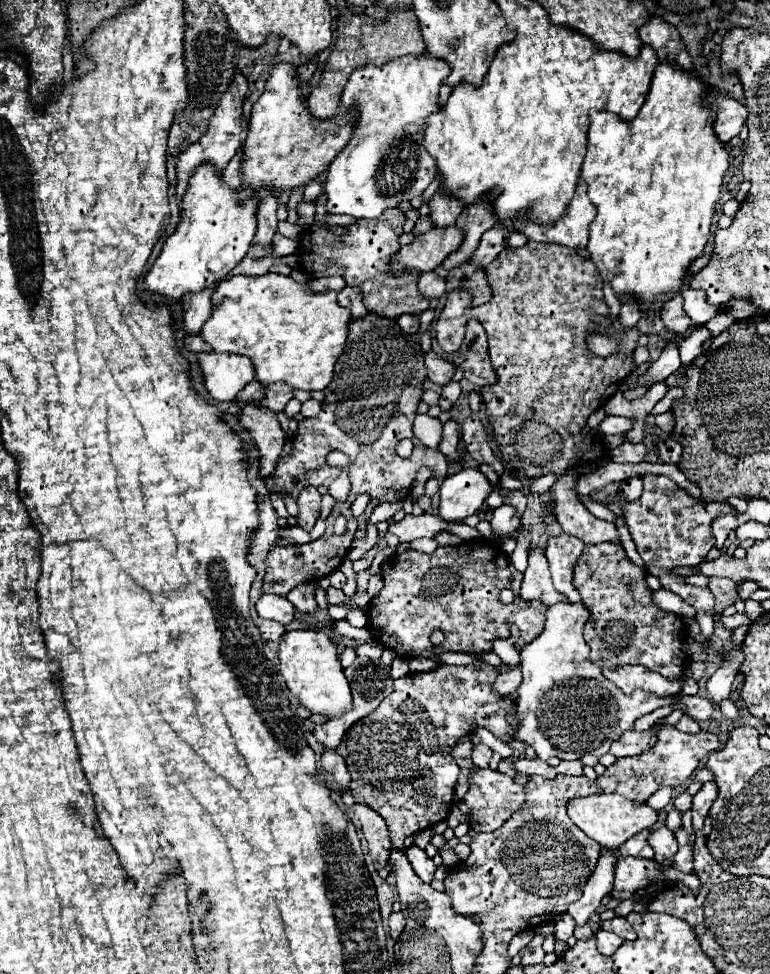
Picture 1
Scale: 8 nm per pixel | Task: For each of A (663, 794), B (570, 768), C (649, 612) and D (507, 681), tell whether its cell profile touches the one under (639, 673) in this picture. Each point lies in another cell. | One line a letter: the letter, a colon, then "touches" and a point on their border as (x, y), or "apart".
A: apart
B: apart
C: touches (649, 669)
D: apart

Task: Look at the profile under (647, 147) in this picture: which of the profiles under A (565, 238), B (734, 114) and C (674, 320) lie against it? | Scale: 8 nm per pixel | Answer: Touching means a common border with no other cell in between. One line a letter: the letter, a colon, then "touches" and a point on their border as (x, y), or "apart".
A: touches (593, 205)
B: touches (713, 119)
C: touches (671, 297)

